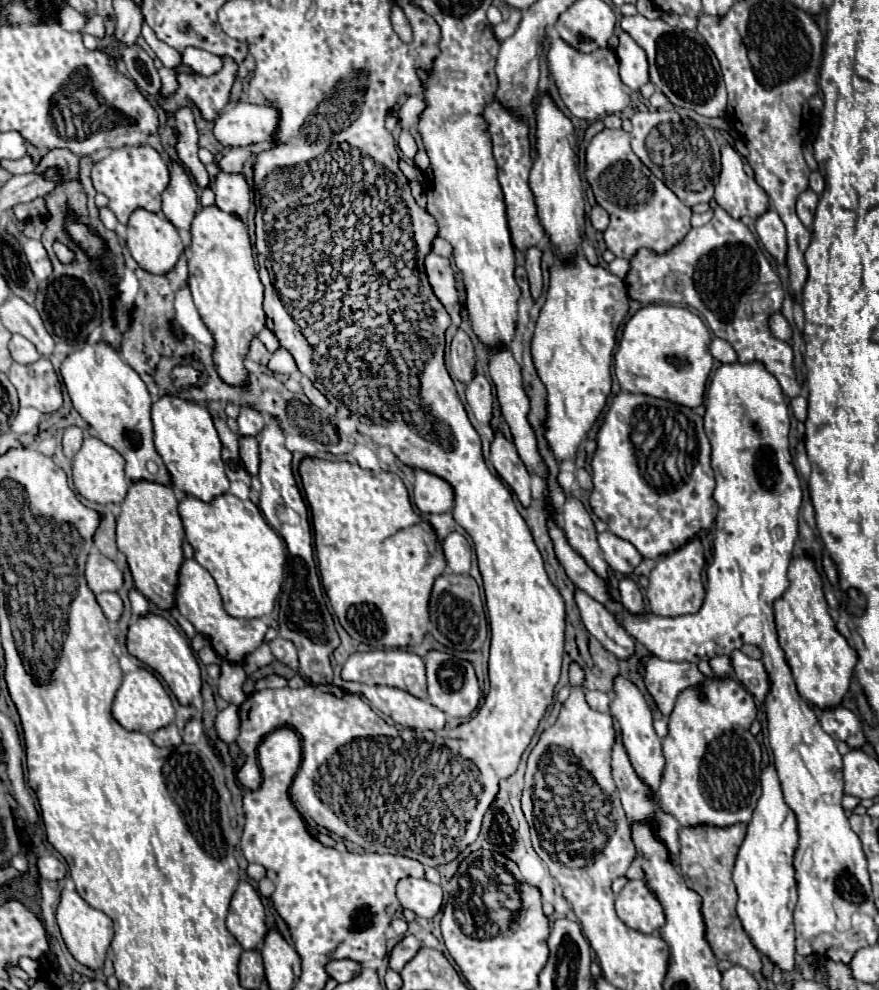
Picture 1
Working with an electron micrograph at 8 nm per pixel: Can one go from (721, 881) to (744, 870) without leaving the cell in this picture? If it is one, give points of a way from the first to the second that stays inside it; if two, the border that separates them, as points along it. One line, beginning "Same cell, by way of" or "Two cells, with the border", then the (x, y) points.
Two cells, with the border (747, 824), (746, 837), (739, 849), (735, 866), (732, 870), (732, 880), (736, 885), (738, 893), (736, 912), (745, 931)

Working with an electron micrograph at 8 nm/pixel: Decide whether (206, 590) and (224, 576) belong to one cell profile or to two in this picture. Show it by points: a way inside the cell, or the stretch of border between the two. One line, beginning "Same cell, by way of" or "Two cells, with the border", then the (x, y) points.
Two cells, with the border (194, 558), (215, 580), (221, 594), (223, 609), (227, 612), (227, 615), (242, 620), (267, 619)

